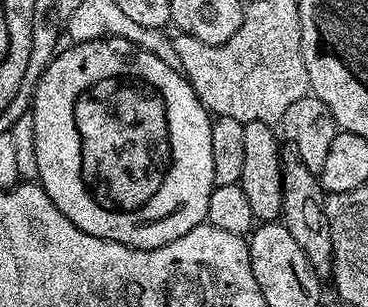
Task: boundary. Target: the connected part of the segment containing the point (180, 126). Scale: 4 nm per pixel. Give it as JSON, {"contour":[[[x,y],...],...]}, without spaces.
{"contour":[[[102,38],[96,42],[81,42],[68,45],[68,50],[60,49],[44,68],[40,80],[35,85],[33,105],[30,114],[35,125],[35,147],[37,148],[37,179],[43,191],[61,208],[61,212],[81,232],[89,232],[89,236],[104,238],[117,244],[131,246],[135,250],[152,250],[161,248],[189,232],[193,228],[207,222],[209,196],[215,191],[213,176],[213,143],[211,135],[212,115],[199,102],[195,89],[183,77],[179,70],[169,68],[165,60],[153,56],[149,51],[133,45],[129,40],[120,38]]]}

